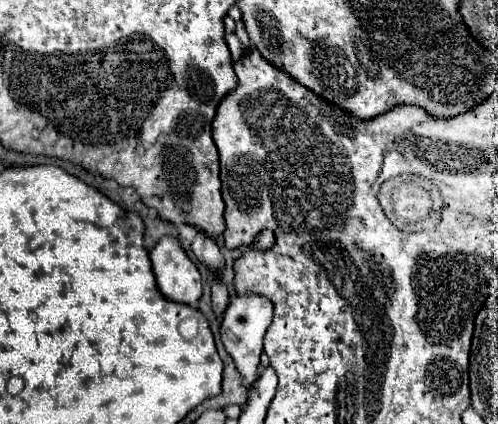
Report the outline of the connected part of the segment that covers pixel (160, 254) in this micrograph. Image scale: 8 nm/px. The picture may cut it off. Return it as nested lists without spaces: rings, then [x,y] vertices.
[[[163,237],[149,253],[157,289],[169,301],[195,307],[201,297],[201,273],[175,237]]]

